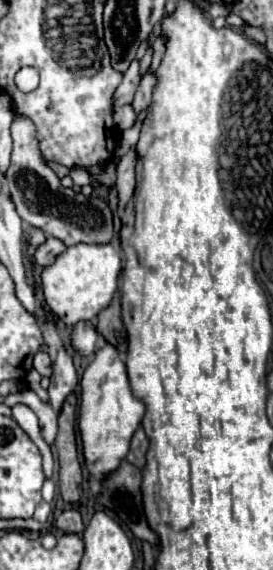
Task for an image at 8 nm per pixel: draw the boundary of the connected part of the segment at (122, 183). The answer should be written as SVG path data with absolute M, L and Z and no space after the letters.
M135 149L123 155L117 163L117 193L119 193L119 213L125 209L127 201L135 191Z

